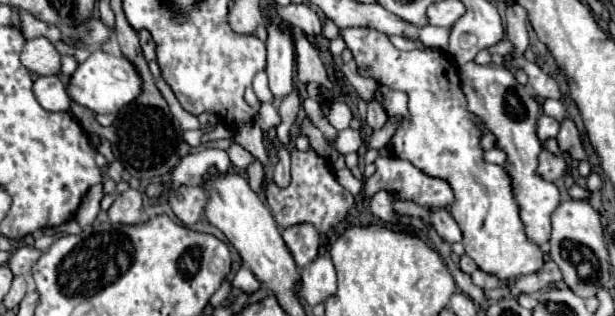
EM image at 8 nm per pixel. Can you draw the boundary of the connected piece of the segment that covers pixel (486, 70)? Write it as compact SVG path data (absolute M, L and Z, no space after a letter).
M471 61L459 69L459 75L469 103L469 111L483 121L483 125L497 137L497 147L507 153L505 169L513 179L521 219L525 223L525 233L533 243L543 245L545 241L549 241L551 213L559 205L559 189L537 175L537 157L543 149L535 133L535 125L539 119L539 103L535 101L531 91L519 85L513 73L505 67L477 65L475 61Z

